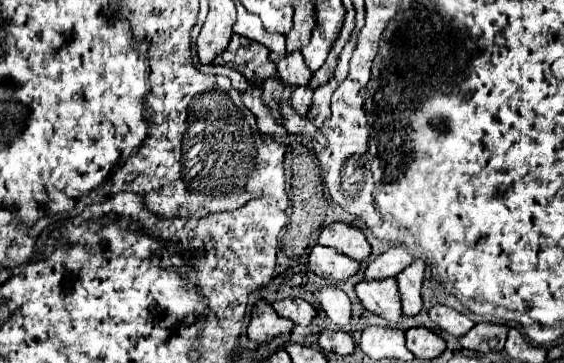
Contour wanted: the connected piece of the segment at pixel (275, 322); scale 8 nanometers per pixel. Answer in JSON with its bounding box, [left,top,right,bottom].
[247,301,293,345]

